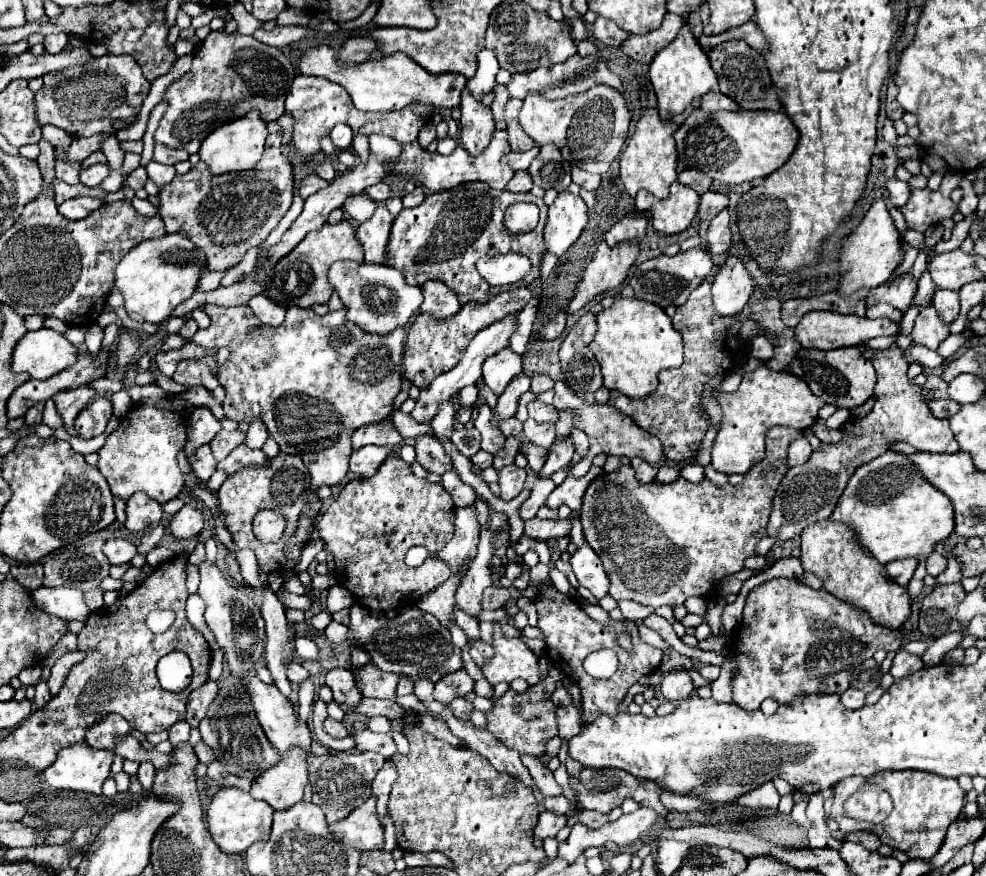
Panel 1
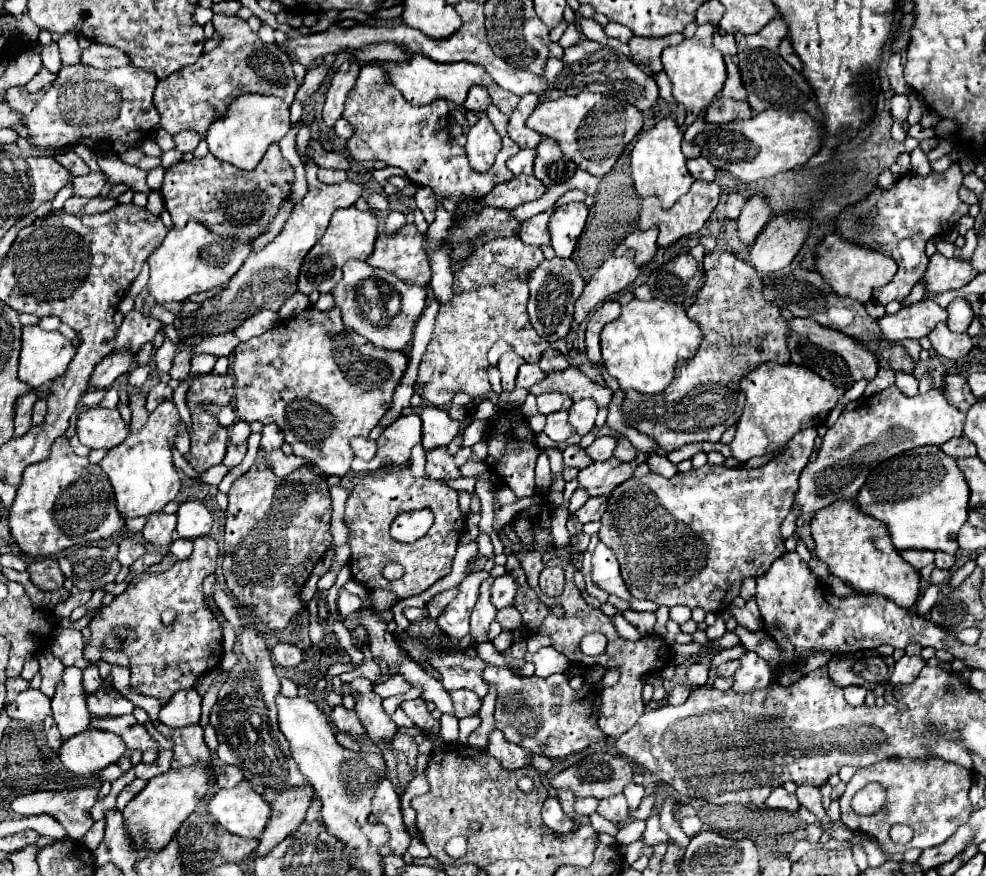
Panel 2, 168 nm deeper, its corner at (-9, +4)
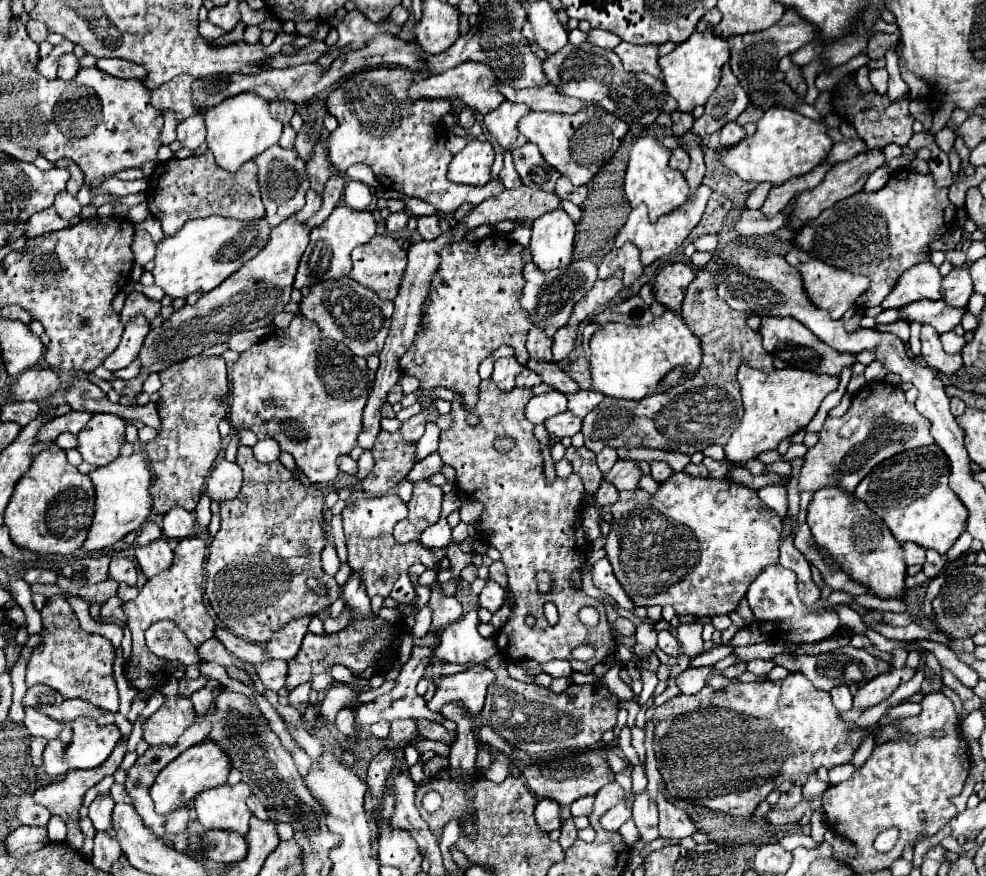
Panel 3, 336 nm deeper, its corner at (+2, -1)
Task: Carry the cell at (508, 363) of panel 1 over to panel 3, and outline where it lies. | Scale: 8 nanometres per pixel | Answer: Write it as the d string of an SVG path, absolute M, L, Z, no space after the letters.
M507 357L507 359L497 359L495 361L495 369L491 375L491 381L497 385L497 389L501 391L511 391L515 387L515 377L523 367L517 363L515 357Z

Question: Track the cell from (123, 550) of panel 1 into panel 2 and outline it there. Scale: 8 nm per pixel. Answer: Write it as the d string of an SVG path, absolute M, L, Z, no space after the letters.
M126 538L126 540L122 540L120 542L120 552L118 552L118 562L122 564L122 566L132 566L140 556L144 556L146 554L146 548L142 546L142 544L138 544L136 540L130 540L130 538Z

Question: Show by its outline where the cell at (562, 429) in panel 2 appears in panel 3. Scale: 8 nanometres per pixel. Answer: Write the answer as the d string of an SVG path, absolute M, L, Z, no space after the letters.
M565 411L565 413L559 413L555 417L549 417L543 425L557 439L563 439L563 437L573 437L575 433L579 433L581 419L573 417L573 413L569 413L569 411Z

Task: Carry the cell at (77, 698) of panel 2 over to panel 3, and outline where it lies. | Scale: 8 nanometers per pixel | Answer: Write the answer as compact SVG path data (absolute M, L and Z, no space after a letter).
M61 723L61 725L63 725L63 729L61 729L59 737L49 741L43 751L43 767L49 775L63 775L67 771L65 763L61 761L61 749L65 749L65 745L69 745L71 725L65 725L65 723Z

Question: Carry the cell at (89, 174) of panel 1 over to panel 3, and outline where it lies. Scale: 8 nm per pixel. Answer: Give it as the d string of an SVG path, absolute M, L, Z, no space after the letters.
M67 191L57 193L55 207L57 207L57 213L61 213L63 219L73 219L73 217L77 217L81 213L81 203L77 201L77 197L73 197Z

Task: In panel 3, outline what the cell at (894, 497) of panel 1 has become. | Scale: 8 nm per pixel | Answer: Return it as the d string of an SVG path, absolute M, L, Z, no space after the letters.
M937 445L903 451L883 461L881 465L873 467L873 471L857 485L853 495L859 501L865 501L885 521L885 525L899 543L913 541L923 549L935 549L937 553L945 555L965 529L965 505L961 505L959 497L949 487L949 459L945 457L945 453L941 453Z

